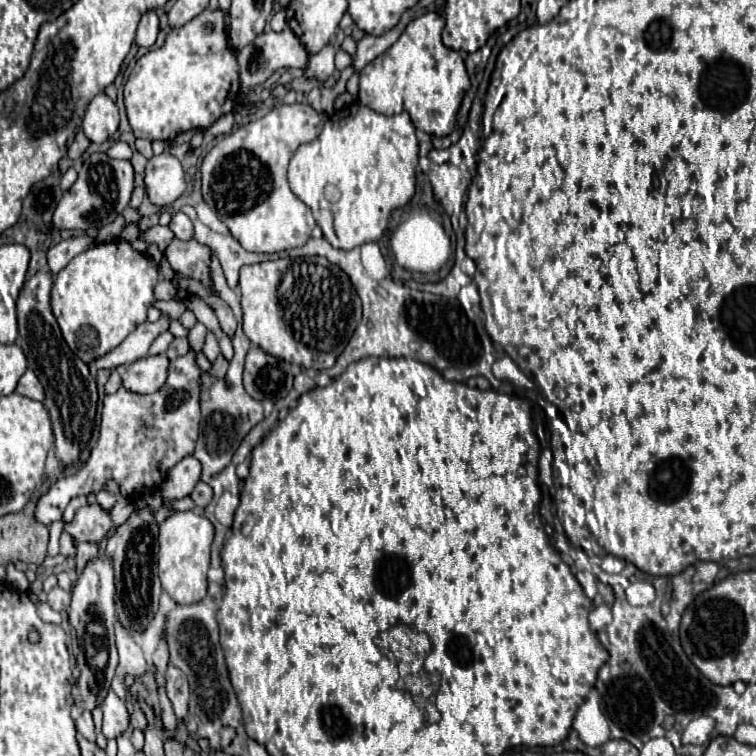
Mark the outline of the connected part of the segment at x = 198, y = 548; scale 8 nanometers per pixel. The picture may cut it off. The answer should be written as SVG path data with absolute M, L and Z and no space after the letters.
M177 511L159 525L159 552L157 573L163 591L179 605L191 605L207 595L207 569L209 569L209 547L213 543L215 529L211 521L193 511Z

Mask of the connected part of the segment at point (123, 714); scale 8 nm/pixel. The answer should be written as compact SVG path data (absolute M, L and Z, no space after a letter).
M109 691L109 695L101 703L101 709L103 709L103 729L101 729L103 735L107 739L117 739L129 725L125 701L119 699L113 691Z

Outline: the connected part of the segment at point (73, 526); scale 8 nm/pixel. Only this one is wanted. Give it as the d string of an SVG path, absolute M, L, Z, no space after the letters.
M97 503L85 505L75 513L73 523L65 524L63 532L83 543L101 543L111 527L111 517Z

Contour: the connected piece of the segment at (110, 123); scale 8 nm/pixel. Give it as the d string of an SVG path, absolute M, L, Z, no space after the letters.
M99 93L85 111L81 123L83 133L91 143L103 143L117 131L117 125L119 125L117 105L105 93Z

